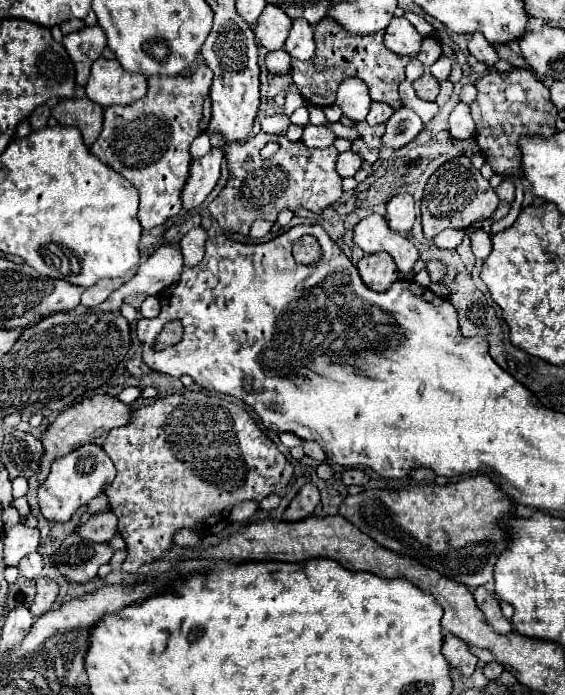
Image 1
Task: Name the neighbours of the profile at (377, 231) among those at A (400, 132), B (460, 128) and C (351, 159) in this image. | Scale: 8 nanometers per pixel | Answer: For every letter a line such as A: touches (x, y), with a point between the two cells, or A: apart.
A: apart
B: apart
C: apart

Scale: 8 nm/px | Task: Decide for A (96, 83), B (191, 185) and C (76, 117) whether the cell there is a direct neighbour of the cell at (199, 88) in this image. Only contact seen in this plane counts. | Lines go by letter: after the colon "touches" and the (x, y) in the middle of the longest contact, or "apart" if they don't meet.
A: touches (133, 101)
B: touches (184, 184)
C: touches (100, 130)

